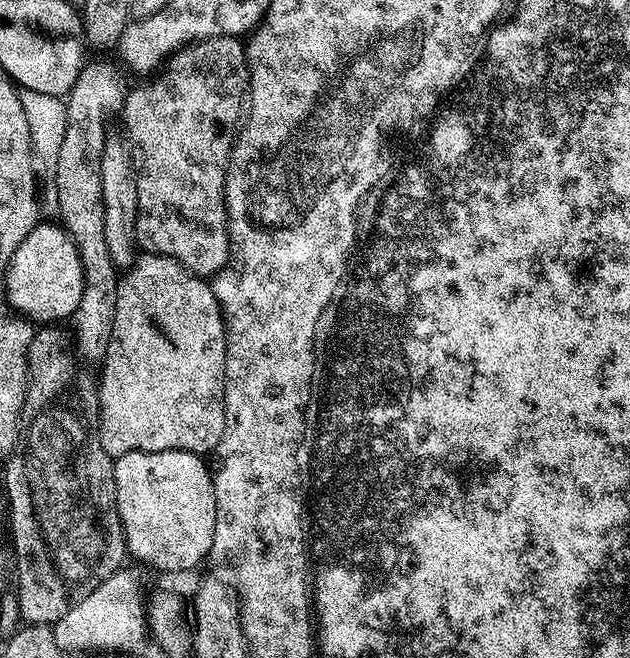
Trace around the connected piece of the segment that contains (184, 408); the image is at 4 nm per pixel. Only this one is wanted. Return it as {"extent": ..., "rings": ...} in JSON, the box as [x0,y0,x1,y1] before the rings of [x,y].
{"extent":[98,254,226,458],"rings":[[[144,254],[131,268],[119,277],[116,286],[116,309],[112,323],[112,337],[109,338],[104,352],[104,373],[98,376],[100,394],[100,422],[98,431],[102,450],[110,457],[117,458],[132,451],[184,451],[197,454],[219,449],[220,439],[224,437],[224,371],[226,370],[226,338],[224,337],[224,314],[212,293],[212,285],[169,256]]]}

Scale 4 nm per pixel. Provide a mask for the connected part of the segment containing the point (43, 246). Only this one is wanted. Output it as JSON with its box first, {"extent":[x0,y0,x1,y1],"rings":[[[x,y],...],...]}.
{"extent":[2,222,84,322],"rings":[[[41,222],[34,230],[30,230],[30,234],[26,234],[18,250],[14,250],[12,260],[8,264],[8,272],[2,278],[2,284],[8,287],[8,303],[21,316],[33,322],[64,322],[60,320],[66,319],[67,316],[69,319],[75,313],[84,289],[84,271],[80,265],[80,255],[76,253],[76,244],[63,227],[53,224]]]}

